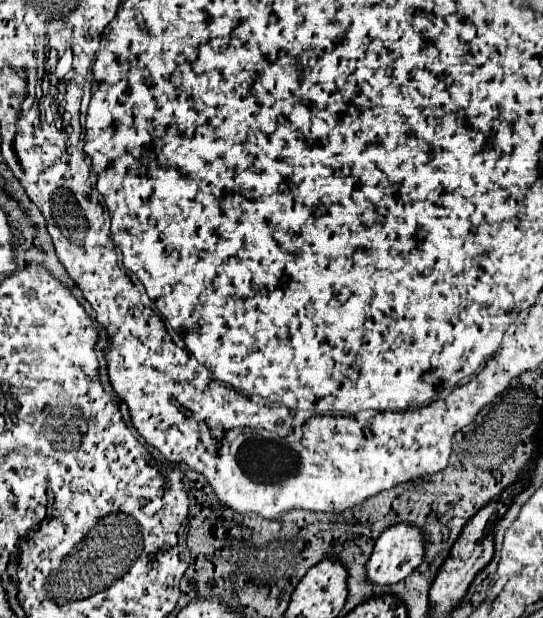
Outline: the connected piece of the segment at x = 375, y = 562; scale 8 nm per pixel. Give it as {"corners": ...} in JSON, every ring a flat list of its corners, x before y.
{"corners":[[407,523,383,531,365,565,371,585,391,585,405,579,423,559,425,535]]}

